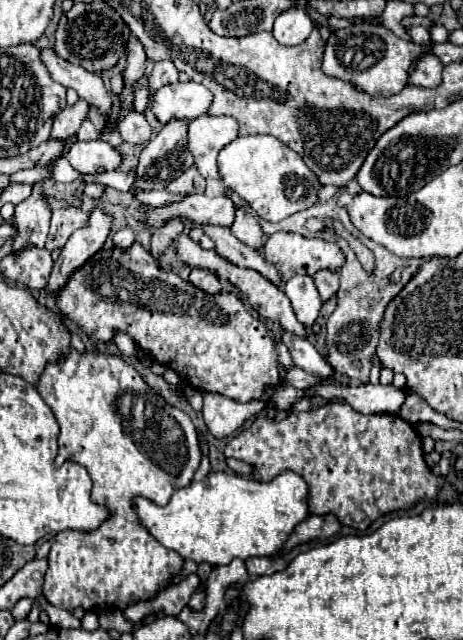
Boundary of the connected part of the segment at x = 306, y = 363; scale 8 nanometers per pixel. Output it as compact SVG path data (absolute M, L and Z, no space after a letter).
M281 330L281 342L289 348L295 366L317 374L321 378L331 378L333 376L333 368L321 358L321 354L313 348L313 344L305 338L299 338L287 330Z

